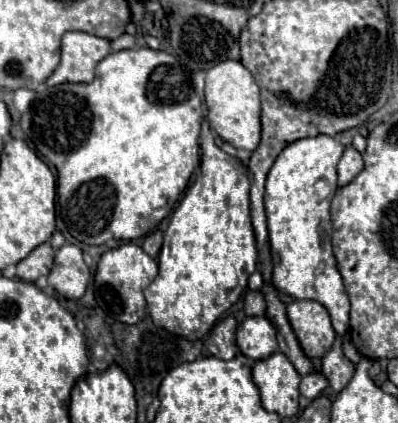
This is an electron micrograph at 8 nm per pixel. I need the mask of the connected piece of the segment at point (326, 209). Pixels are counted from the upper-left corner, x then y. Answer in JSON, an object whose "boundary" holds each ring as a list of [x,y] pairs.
{"boundary":[[[324,134],[292,142],[280,152],[270,168],[264,194],[270,252],[274,262],[272,284],[292,298],[320,302],[330,312],[332,326],[340,337],[348,332],[350,302],[332,254],[330,200],[338,188],[336,164],[342,152],[344,146],[336,138]]]}

